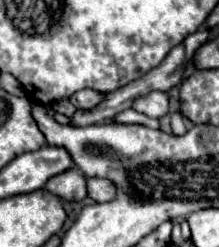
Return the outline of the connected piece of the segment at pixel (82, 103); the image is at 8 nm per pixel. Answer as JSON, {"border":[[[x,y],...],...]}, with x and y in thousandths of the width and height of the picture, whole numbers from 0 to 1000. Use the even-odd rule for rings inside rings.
{"border":[[[365,364],[365,372],[320,389],[320,413],[347,437],[384,437],[384,445],[411,445],[411,437],[447,429],[466,405],[475,405],[475,381],[438,372],[438,364]]]}

